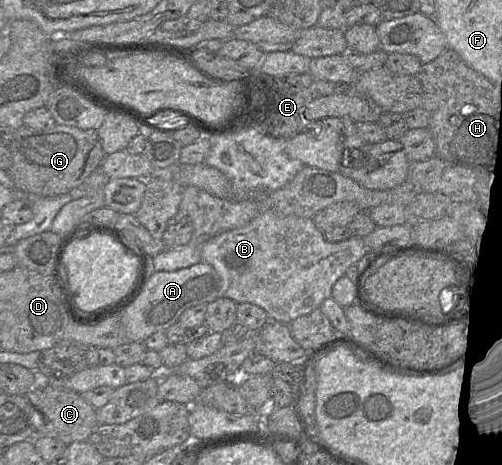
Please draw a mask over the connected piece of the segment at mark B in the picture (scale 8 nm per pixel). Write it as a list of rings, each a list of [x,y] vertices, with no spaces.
[[[265,211],[245,226],[222,232],[218,235],[210,237],[202,241],[201,260],[214,267],[220,277],[220,297],[226,297],[235,303],[251,303],[264,309],[269,320],[279,321],[290,324],[296,318],[309,315],[316,308],[320,308],[322,302],[331,297],[332,288],[335,282],[345,275],[346,270],[359,260],[361,260],[367,252],[363,237],[351,236],[346,240],[338,242],[330,242],[324,238],[322,231],[315,225],[312,218],[299,217],[295,215],[280,215],[273,211]]]

